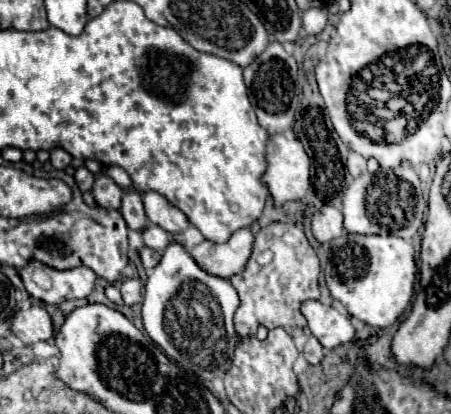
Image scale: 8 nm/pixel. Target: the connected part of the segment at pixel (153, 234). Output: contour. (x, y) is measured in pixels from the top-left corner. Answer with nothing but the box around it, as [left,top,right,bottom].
[144,224,172,252]

